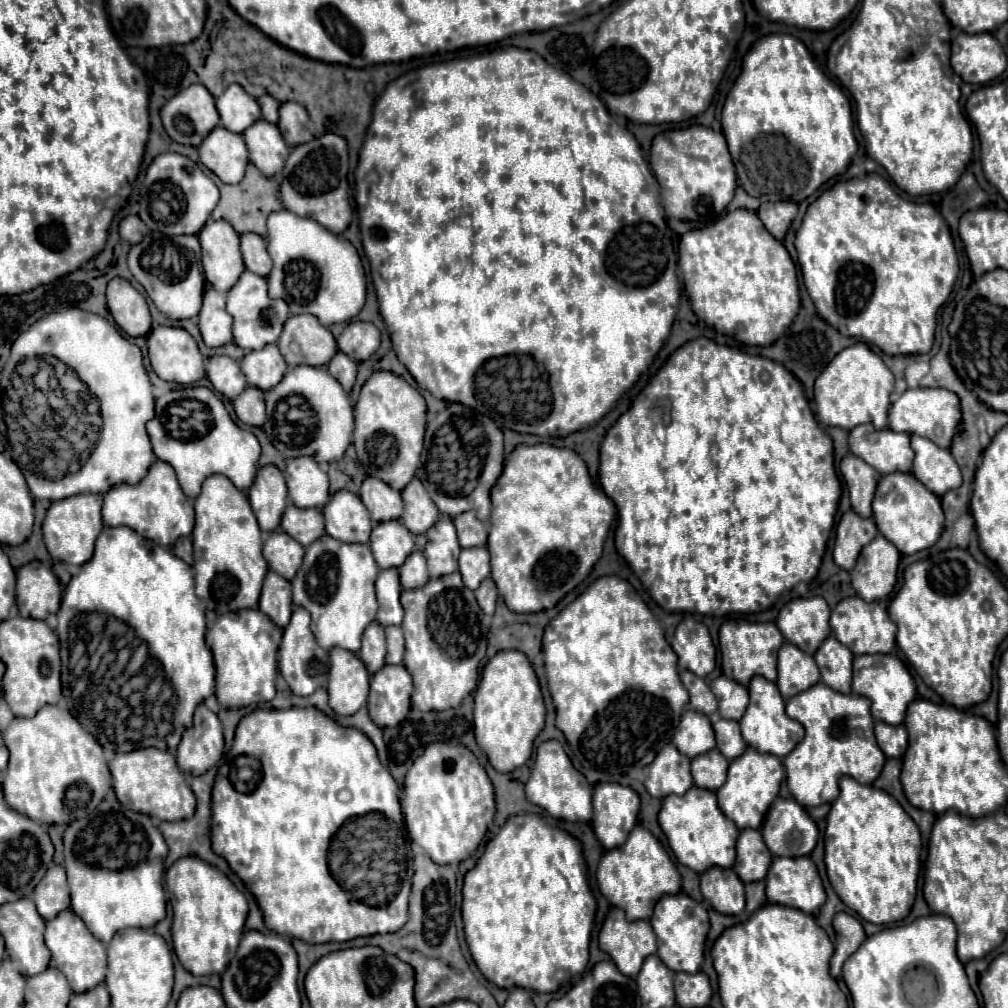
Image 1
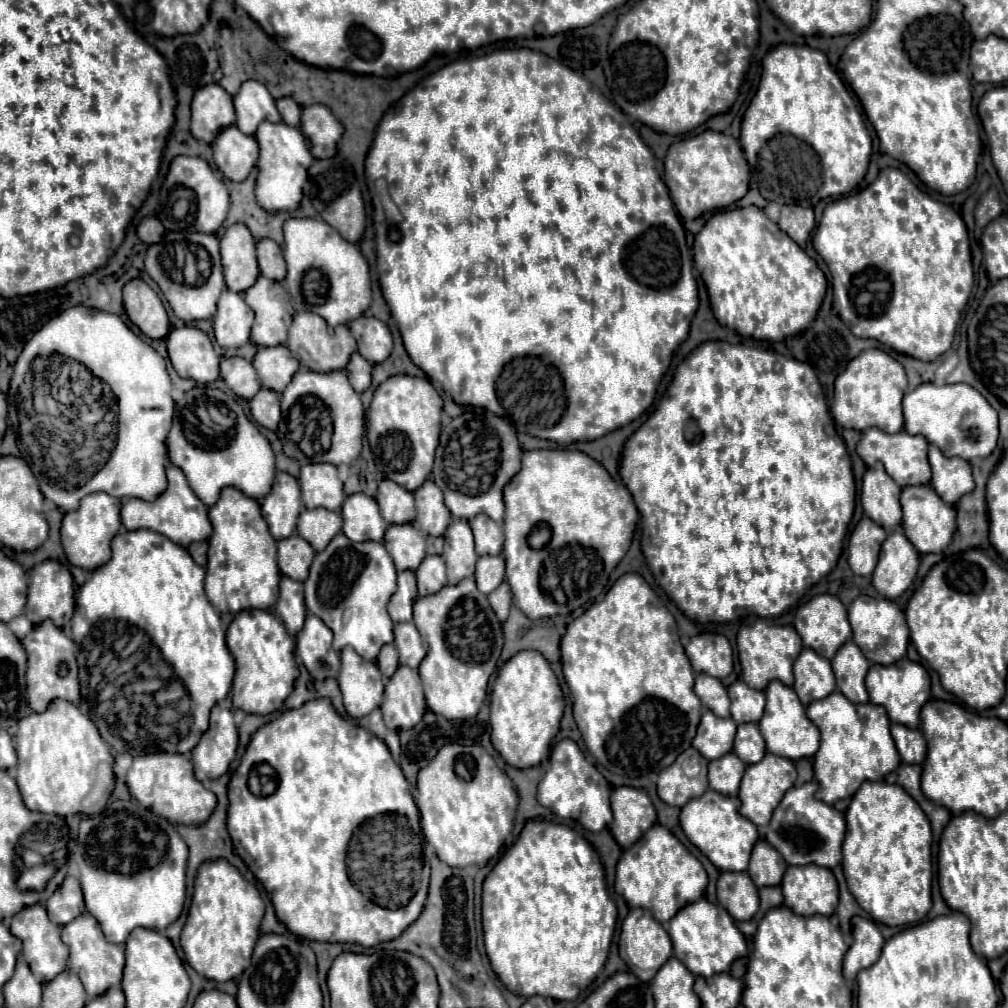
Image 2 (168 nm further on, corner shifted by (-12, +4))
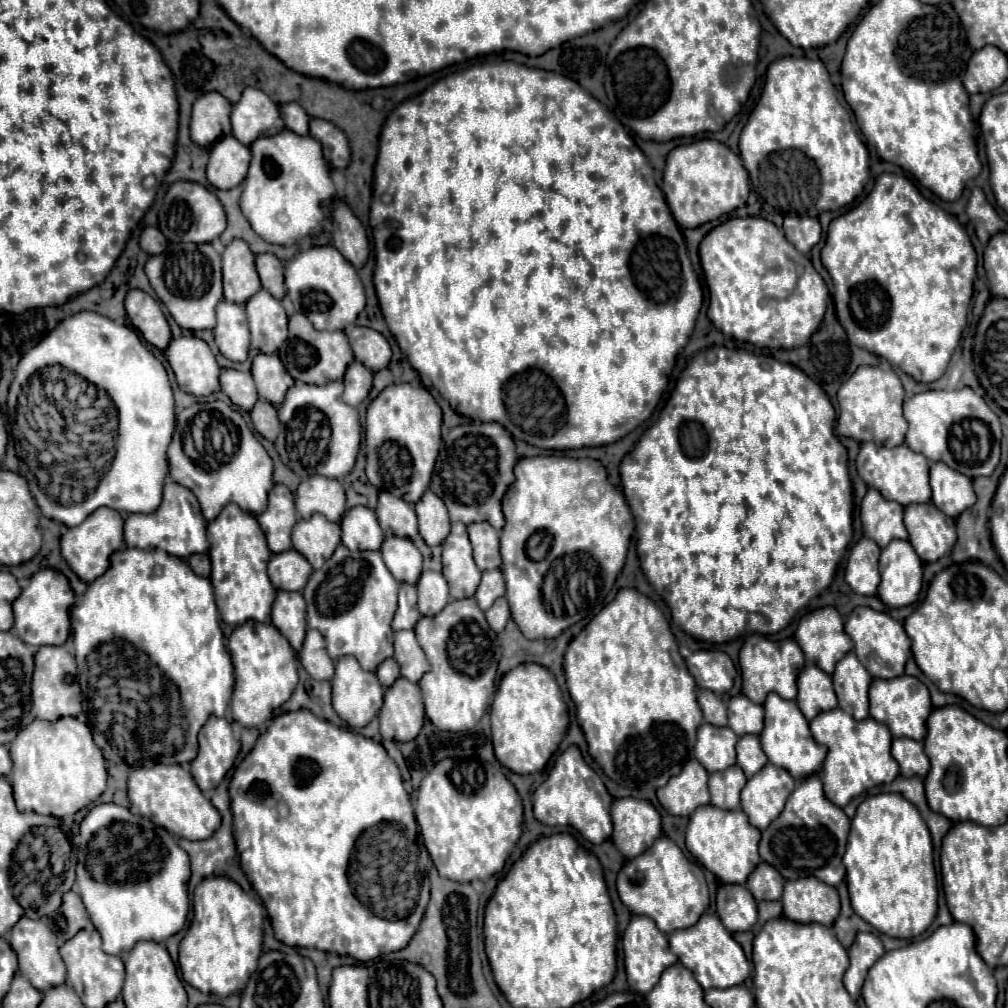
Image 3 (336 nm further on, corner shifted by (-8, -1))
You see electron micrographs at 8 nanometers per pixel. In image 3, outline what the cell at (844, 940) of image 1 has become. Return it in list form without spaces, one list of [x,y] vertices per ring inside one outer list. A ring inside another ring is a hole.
[[[859,933],[849,947],[849,969],[843,977],[845,989],[851,993],[853,999],[859,999],[863,981],[867,977],[867,971],[875,965],[875,961],[885,953],[883,943],[873,933]]]

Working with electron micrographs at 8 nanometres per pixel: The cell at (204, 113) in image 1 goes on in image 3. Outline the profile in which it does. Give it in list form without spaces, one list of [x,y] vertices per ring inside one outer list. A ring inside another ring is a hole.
[[[205,93],[193,105],[191,139],[197,145],[209,147],[223,135],[231,133],[231,103],[221,93]]]

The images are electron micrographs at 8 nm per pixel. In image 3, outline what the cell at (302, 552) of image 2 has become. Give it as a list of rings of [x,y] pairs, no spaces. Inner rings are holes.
[[[295,549],[273,555],[269,561],[271,583],[279,591],[303,591],[313,567]]]

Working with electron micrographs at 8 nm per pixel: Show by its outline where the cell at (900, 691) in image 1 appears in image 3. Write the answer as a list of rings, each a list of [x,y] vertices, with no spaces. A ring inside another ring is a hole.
[[[901,675],[895,679],[873,679],[869,689],[869,701],[871,701],[871,717],[879,719],[879,723],[887,723],[891,727],[893,737],[909,737],[915,741],[923,741],[927,735],[927,715],[931,713],[931,699],[927,687],[917,679],[909,675]]]

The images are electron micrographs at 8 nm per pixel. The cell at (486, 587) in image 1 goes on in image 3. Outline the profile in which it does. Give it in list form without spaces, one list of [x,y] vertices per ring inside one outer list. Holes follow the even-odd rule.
[[[505,597],[497,599],[497,601],[493,603],[493,607],[485,611],[485,615],[487,615],[487,623],[491,623],[491,629],[493,629],[495,633],[501,633],[501,631],[505,629],[505,625],[507,625],[509,617],[511,617],[511,615],[509,615],[507,599],[505,599]]]

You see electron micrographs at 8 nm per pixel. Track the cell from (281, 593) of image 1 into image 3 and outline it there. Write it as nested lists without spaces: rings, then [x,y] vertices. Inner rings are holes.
[[[279,591],[273,603],[271,621],[289,639],[295,651],[303,647],[303,639],[307,633],[307,621],[305,621],[305,603],[303,603],[301,593]]]

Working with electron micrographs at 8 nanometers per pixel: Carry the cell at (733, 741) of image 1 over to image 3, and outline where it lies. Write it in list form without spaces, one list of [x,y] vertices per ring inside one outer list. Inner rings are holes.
[[[745,735],[737,743],[737,765],[743,767],[743,773],[747,777],[755,775],[755,771],[763,769],[767,763],[767,755],[761,749],[759,737],[757,735]]]

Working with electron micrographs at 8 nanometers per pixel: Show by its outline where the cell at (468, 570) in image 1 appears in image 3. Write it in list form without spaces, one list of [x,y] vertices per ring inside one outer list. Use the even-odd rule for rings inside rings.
[[[491,569],[491,571],[483,571],[483,579],[481,585],[475,593],[475,599],[479,603],[479,607],[483,611],[487,611],[487,607],[491,607],[491,603],[499,597],[505,595],[505,583],[503,583],[503,573],[499,569]]]

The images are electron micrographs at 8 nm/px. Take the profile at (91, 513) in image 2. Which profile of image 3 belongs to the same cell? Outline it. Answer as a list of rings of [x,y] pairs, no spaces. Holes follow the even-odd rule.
[[[109,507],[97,509],[81,525],[69,527],[61,537],[63,559],[73,569],[73,573],[85,583],[91,583],[99,575],[103,575],[103,571],[107,571],[109,567],[109,557],[121,547],[123,547],[123,515]]]

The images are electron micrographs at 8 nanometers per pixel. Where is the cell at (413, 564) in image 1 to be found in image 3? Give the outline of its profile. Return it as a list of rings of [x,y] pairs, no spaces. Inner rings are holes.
[[[423,571],[421,579],[417,583],[419,593],[419,613],[421,615],[437,615],[449,601],[447,593],[447,581],[441,573],[435,571]]]

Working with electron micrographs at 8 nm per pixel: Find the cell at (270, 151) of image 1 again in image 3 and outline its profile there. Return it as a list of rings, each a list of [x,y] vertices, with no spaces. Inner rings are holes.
[[[283,129],[279,135],[259,137],[251,145],[251,165],[239,205],[243,201],[243,215],[263,241],[285,247],[299,243],[319,223],[329,219],[331,209],[325,203],[335,195],[331,167],[323,159],[323,147],[319,147],[317,139]]]

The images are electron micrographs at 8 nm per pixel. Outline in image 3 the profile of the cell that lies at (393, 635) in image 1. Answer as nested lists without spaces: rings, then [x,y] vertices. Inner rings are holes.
[[[397,631],[393,637],[393,645],[395,645],[393,659],[401,667],[401,677],[417,683],[423,677],[423,671],[427,671],[427,659],[415,639],[415,633]]]

